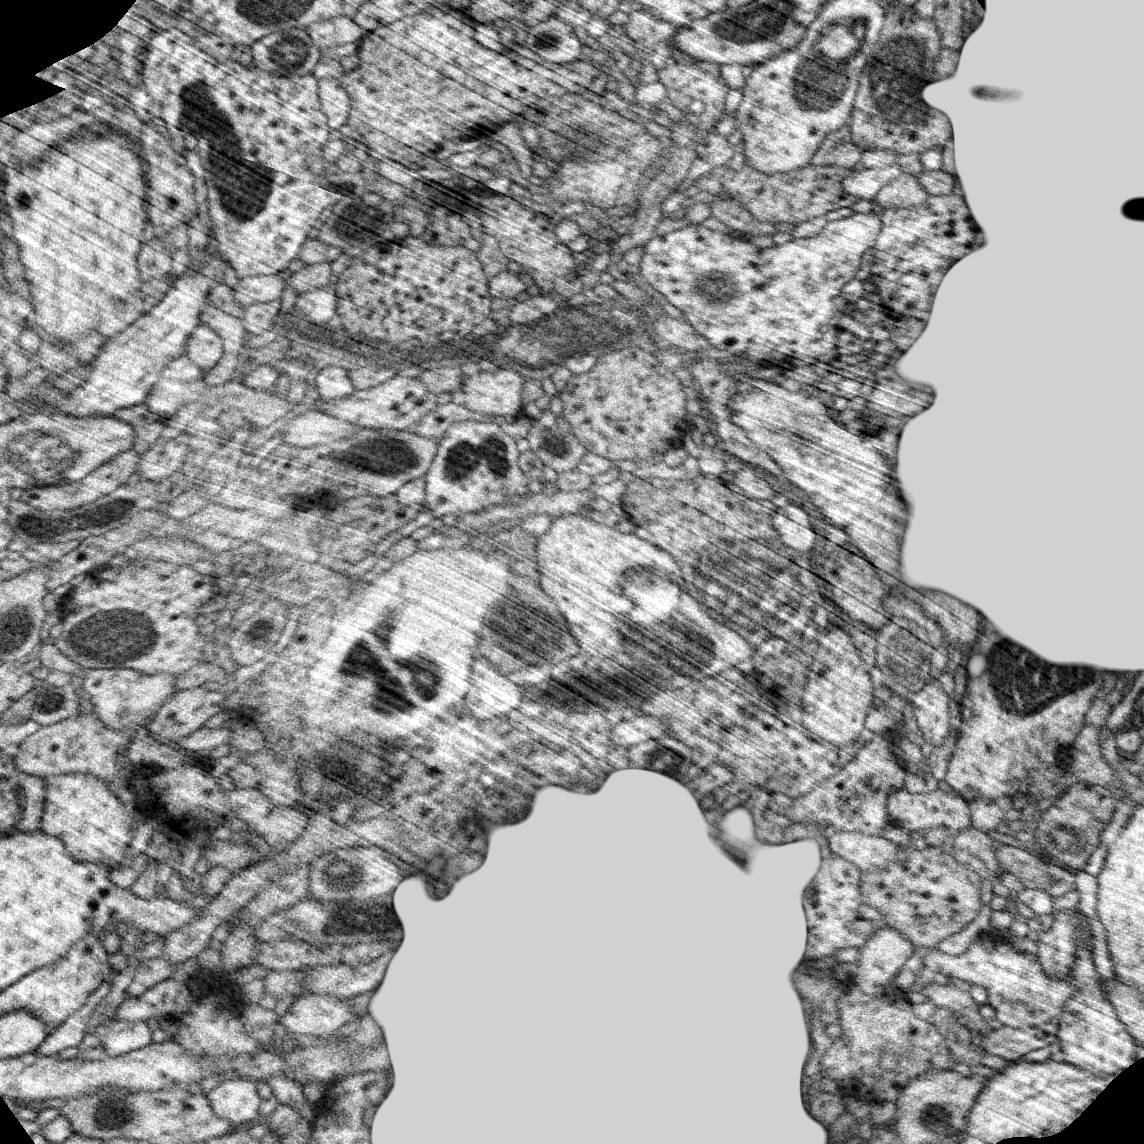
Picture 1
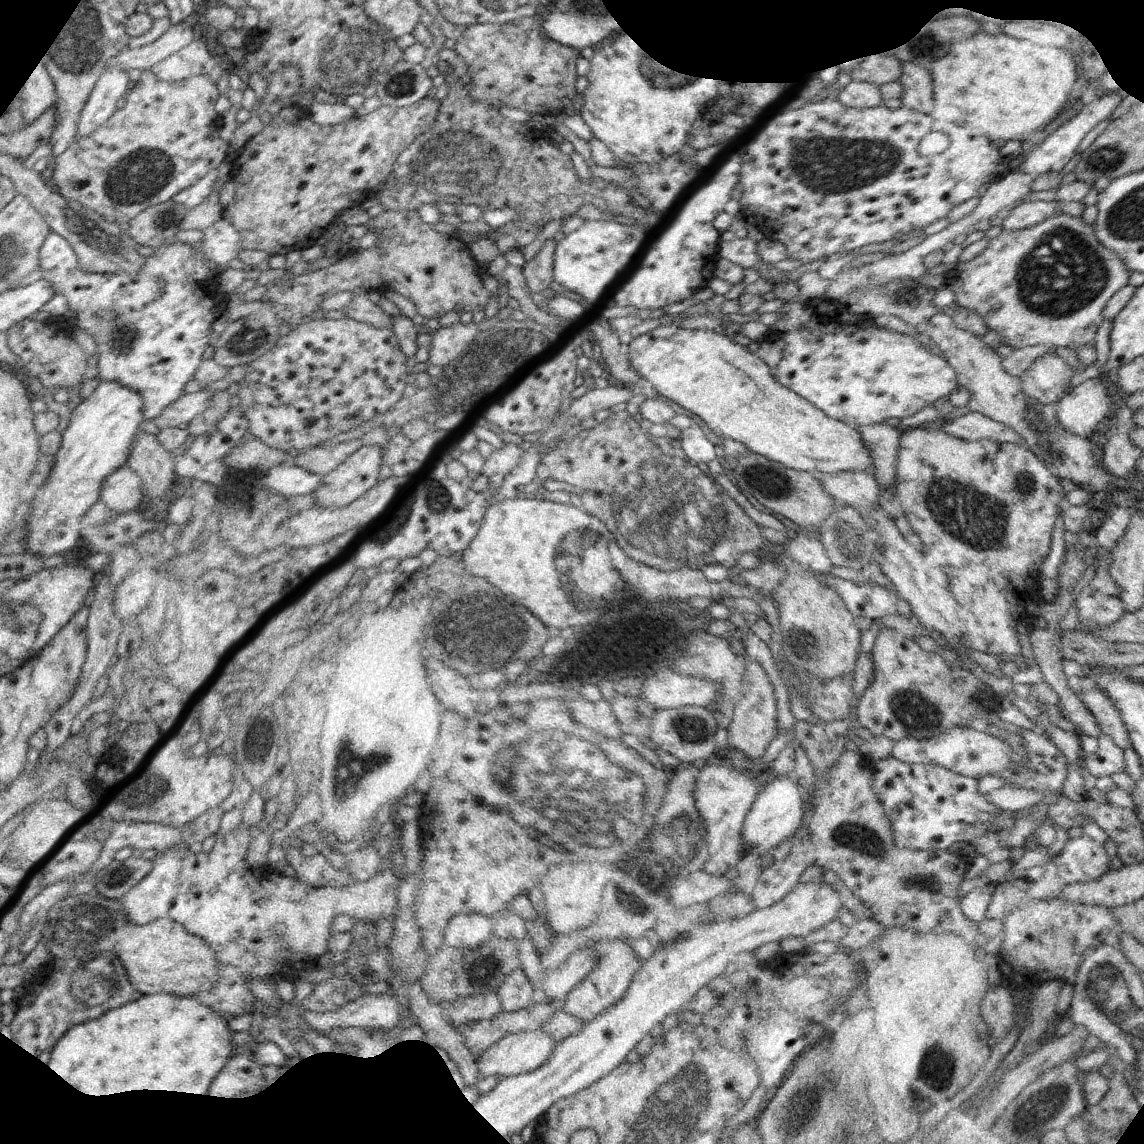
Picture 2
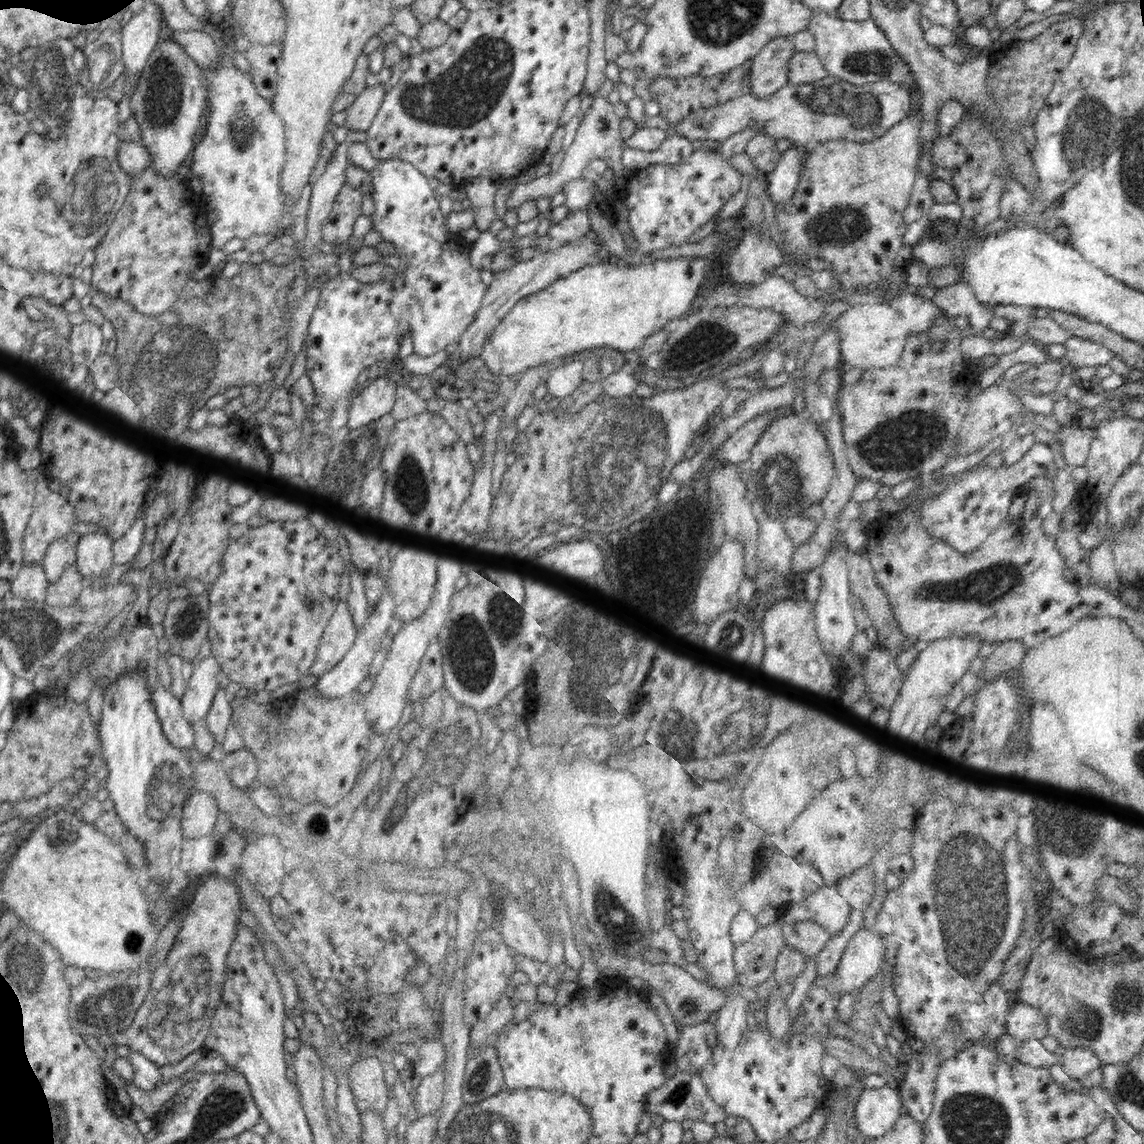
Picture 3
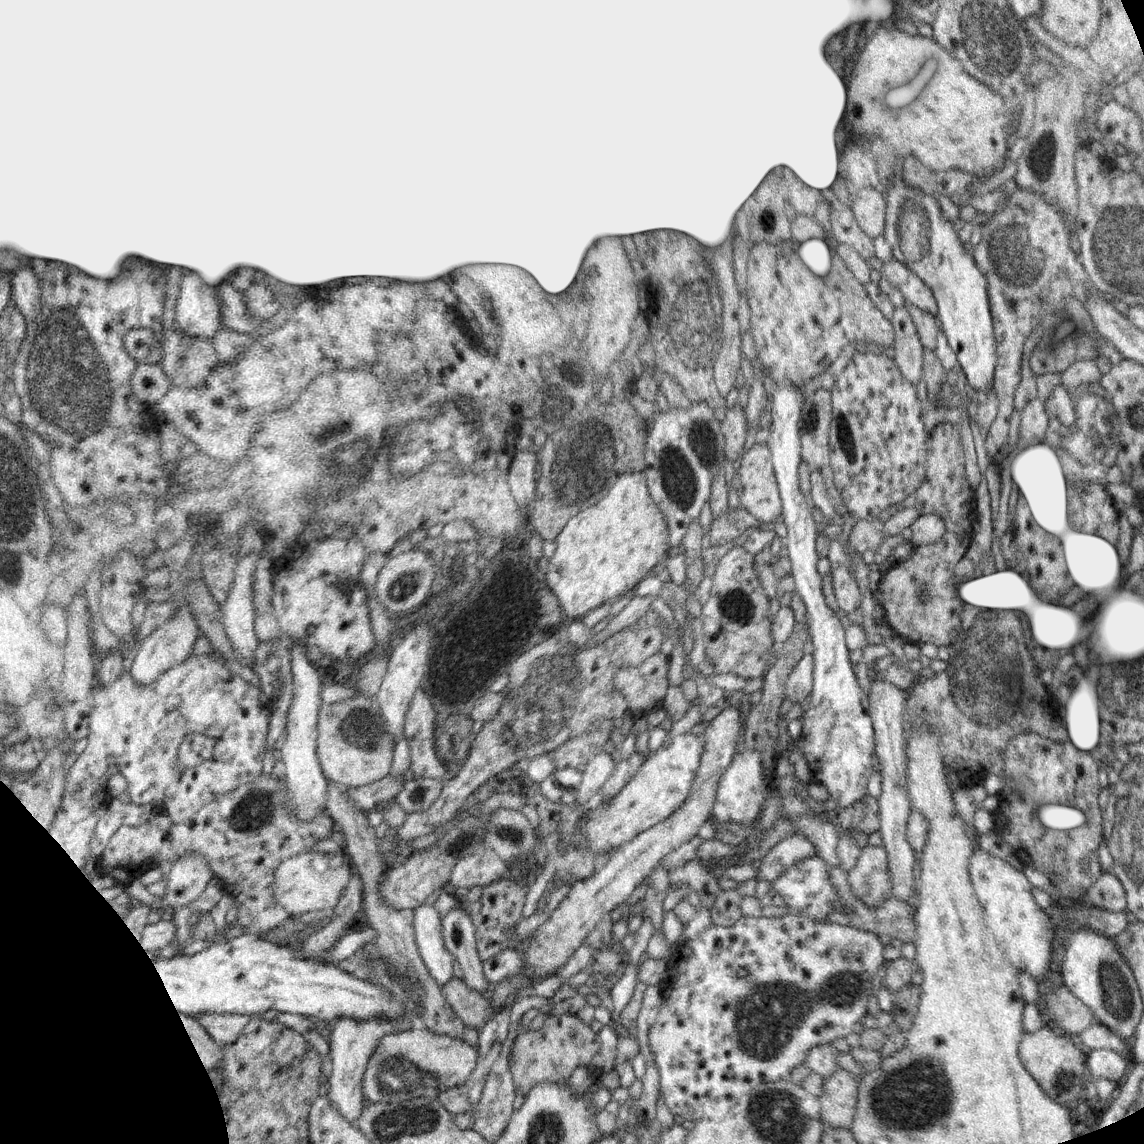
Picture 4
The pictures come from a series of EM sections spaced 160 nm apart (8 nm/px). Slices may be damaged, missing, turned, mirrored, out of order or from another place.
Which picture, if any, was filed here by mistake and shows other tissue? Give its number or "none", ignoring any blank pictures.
none

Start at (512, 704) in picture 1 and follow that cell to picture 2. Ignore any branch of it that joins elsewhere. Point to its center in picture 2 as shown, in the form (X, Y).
(457, 692)

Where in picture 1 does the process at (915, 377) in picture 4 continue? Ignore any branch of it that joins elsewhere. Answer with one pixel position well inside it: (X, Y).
(249, 290)

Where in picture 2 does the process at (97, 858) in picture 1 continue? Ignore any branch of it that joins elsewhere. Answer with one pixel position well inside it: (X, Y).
(162, 956)

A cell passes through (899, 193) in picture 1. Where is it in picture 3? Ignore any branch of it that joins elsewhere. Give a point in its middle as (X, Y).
(359, 112)

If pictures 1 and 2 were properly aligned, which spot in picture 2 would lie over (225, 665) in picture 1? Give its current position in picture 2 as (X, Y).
(246, 779)

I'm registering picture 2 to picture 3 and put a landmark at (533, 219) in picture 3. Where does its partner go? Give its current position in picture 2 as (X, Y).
(760, 291)

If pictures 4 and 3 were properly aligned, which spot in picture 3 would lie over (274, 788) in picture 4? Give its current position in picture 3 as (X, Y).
(894, 457)

